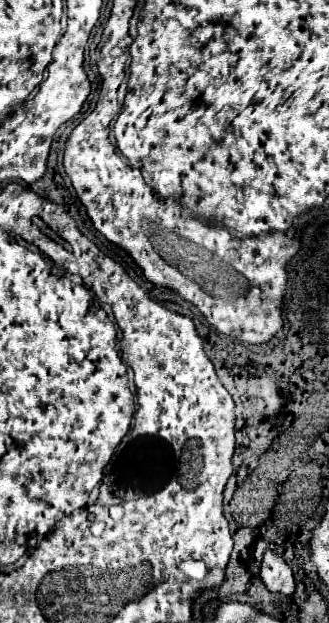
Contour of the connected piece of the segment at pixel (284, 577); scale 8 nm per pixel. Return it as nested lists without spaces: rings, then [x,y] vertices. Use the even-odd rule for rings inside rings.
[[[266,551],[260,567],[260,577],[268,591],[272,593],[282,593],[282,595],[292,595],[294,593],[294,575],[292,569],[286,565],[286,561],[274,553]]]

